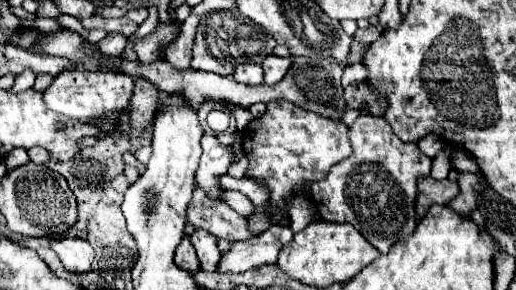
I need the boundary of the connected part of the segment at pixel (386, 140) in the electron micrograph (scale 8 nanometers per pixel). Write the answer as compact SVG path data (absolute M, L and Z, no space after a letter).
M361 114L349 128L353 154L335 164L329 176L313 182L313 202L323 220L353 224L363 238L381 254L409 238L417 228L415 192L417 180L427 178L431 158L425 156L417 144L401 142L383 118Z

